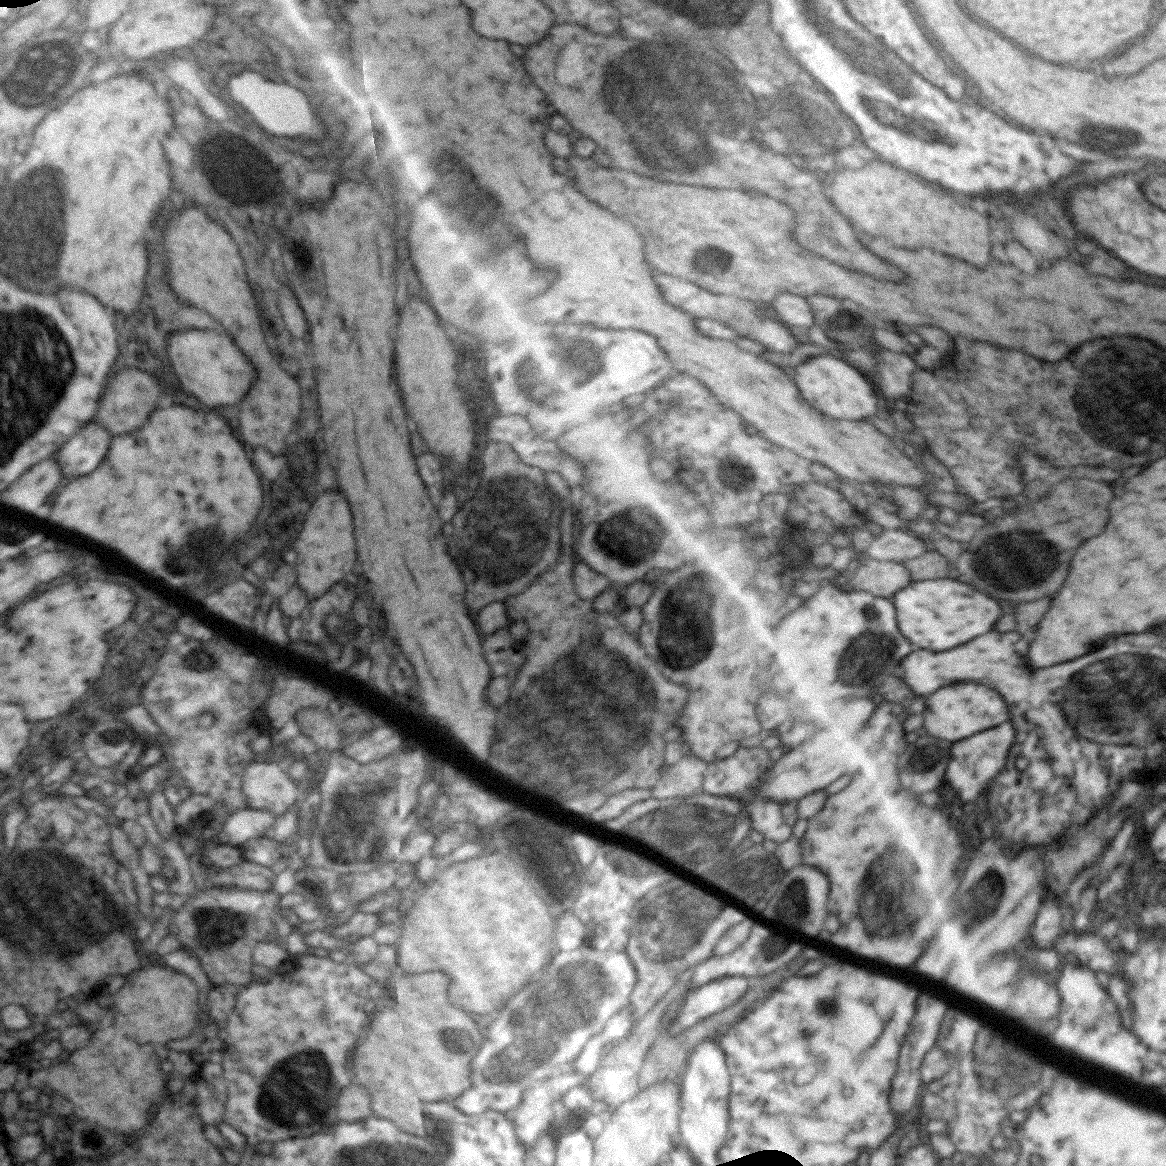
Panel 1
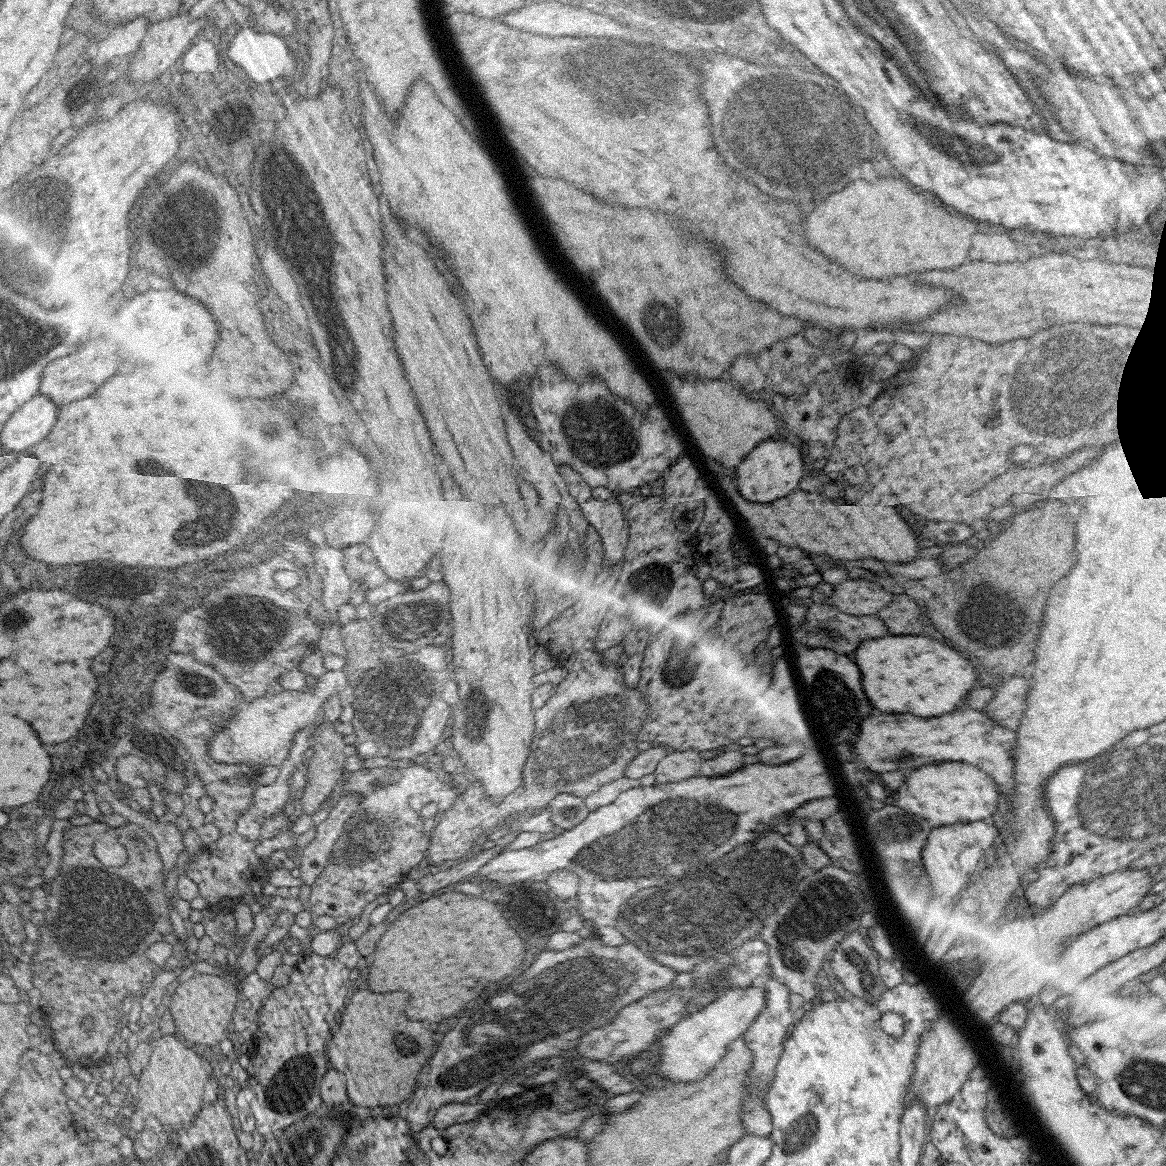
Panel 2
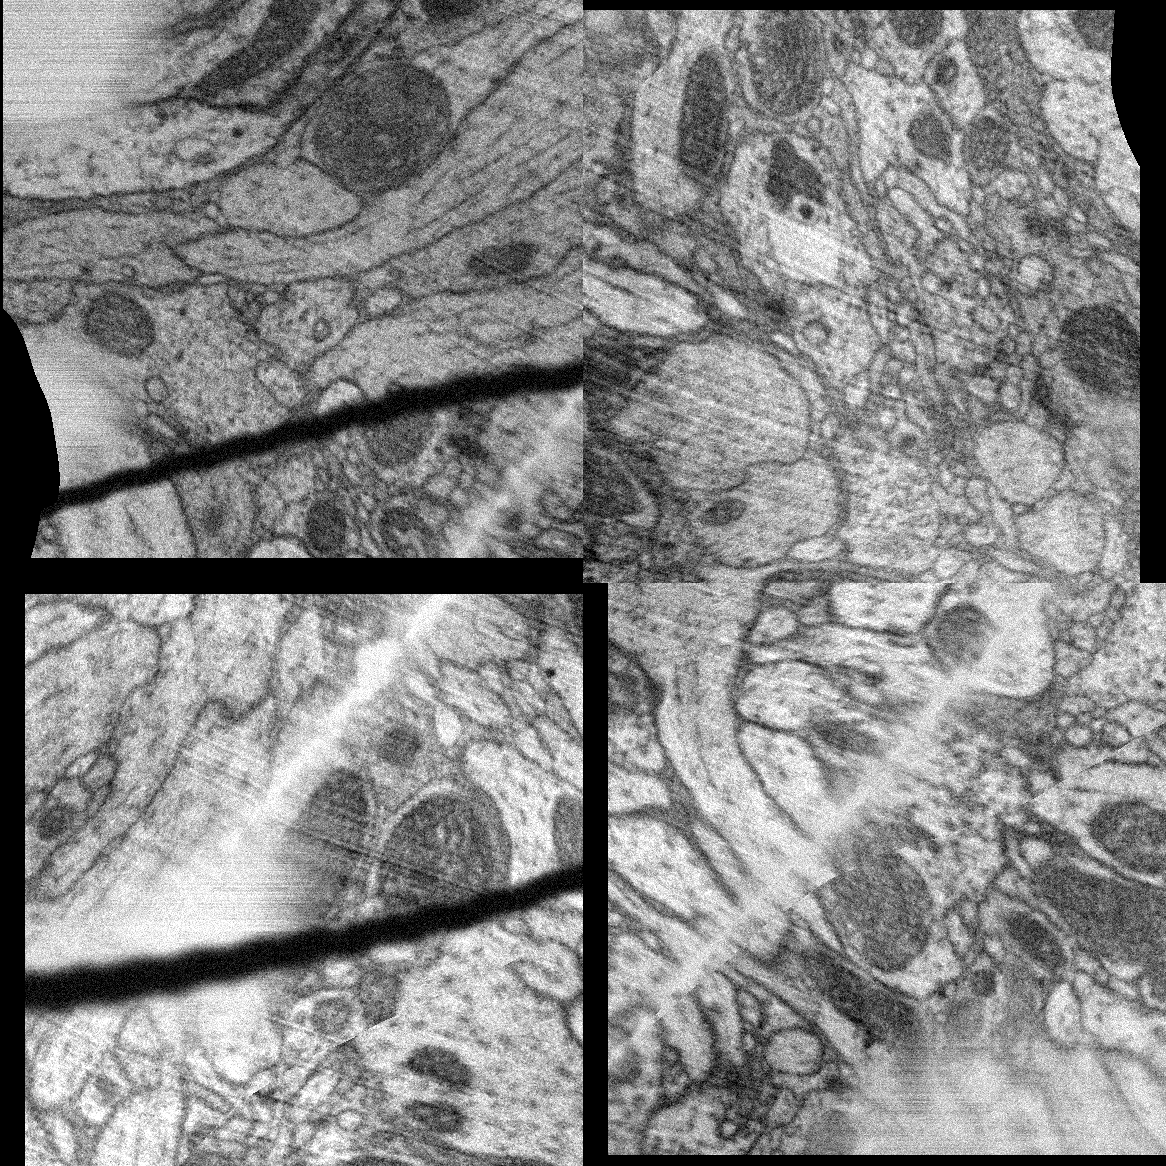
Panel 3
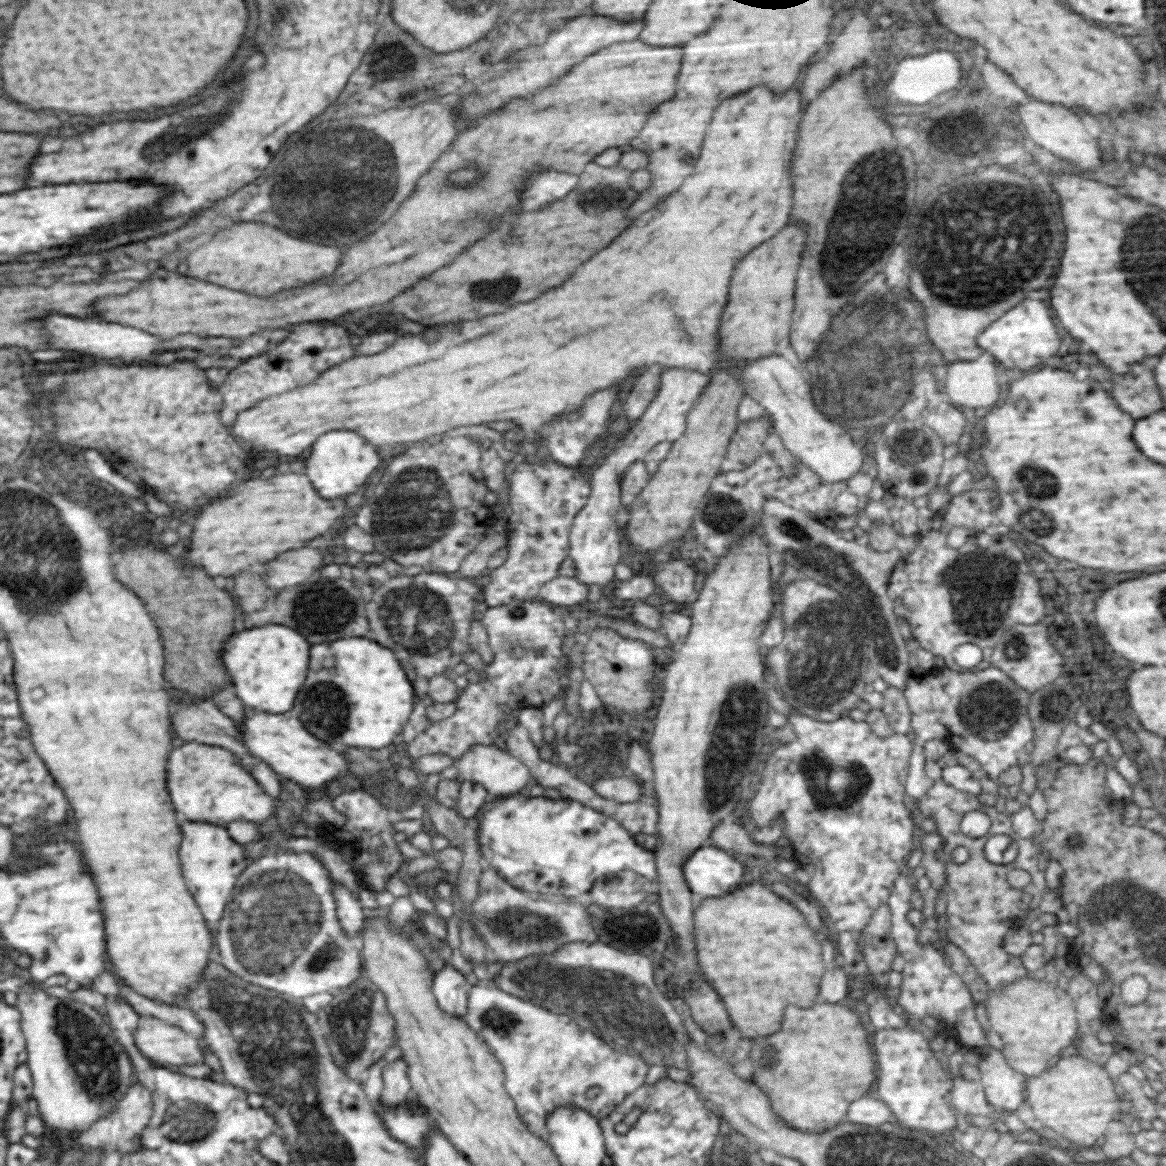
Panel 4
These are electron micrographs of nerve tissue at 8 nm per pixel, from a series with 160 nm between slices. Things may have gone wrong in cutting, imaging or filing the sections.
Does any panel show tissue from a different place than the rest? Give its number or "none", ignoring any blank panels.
none

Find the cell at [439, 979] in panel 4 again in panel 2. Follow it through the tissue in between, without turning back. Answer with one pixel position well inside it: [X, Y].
[764, 1040]

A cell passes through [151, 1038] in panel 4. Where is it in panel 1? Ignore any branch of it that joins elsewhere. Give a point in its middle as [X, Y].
[1034, 996]

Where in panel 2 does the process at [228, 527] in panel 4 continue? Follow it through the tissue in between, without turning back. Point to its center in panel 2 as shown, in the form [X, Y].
[841, 522]

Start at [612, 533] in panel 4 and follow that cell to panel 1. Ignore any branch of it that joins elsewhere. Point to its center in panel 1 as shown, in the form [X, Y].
[543, 454]

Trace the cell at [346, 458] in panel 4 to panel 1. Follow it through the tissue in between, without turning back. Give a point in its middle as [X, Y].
[838, 388]

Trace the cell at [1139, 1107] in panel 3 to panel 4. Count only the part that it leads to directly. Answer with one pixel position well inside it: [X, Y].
[575, 1137]

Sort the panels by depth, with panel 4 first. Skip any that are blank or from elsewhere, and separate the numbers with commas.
4, 3, 2, 1

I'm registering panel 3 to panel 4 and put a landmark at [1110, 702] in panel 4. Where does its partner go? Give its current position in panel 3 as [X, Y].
[1041, 126]

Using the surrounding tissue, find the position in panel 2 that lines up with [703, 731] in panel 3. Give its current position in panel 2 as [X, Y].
[1019, 840]

